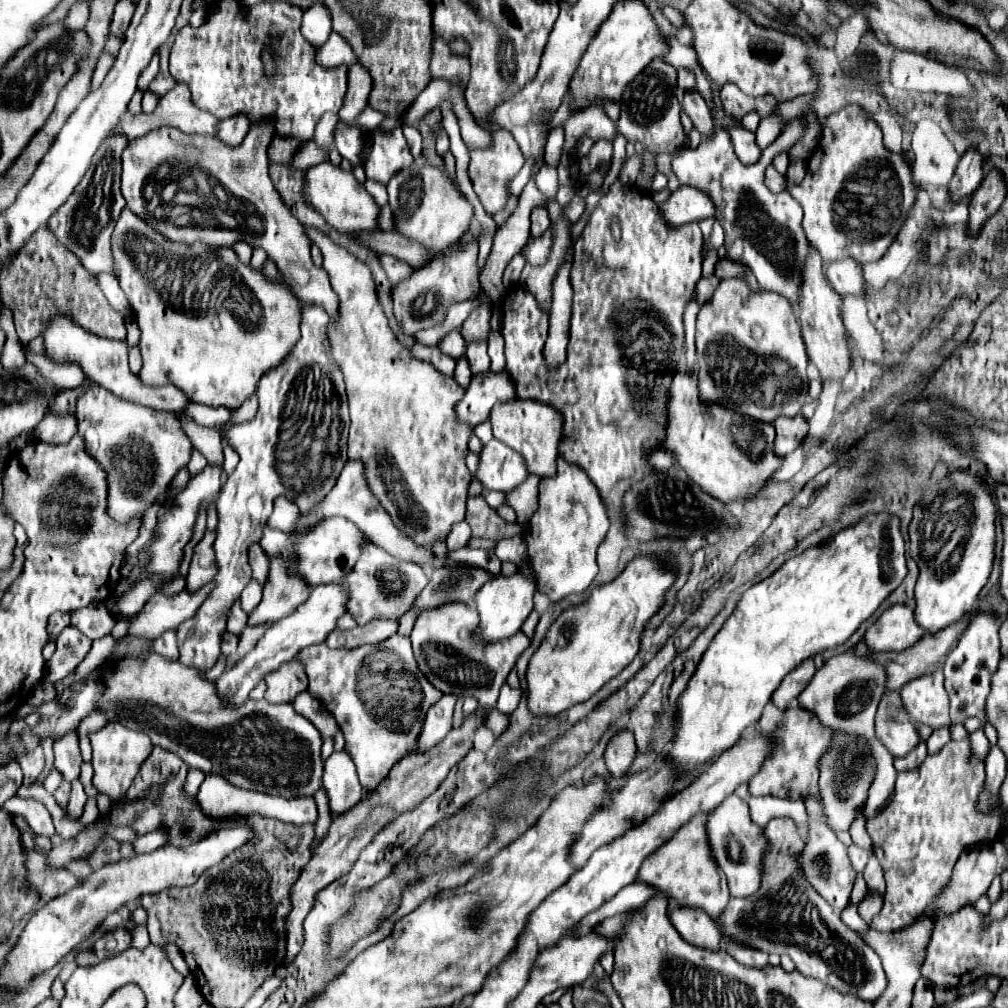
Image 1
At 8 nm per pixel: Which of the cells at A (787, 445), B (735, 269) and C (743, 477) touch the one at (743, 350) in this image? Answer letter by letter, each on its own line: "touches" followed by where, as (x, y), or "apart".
A: touches (787, 416)
B: touches (745, 280)
C: touches (702, 400)

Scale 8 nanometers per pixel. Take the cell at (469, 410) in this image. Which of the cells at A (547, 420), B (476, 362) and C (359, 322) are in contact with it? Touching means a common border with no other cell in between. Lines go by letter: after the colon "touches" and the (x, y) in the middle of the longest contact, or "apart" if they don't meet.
A: touches (498, 402)
B: touches (481, 372)
C: touches (456, 414)

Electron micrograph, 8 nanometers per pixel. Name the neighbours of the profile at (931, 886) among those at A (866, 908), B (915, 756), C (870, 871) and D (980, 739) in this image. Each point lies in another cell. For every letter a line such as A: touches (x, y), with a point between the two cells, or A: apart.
A: touches (880, 910)
B: touches (915, 767)
C: touches (881, 868)
D: touches (972, 751)

